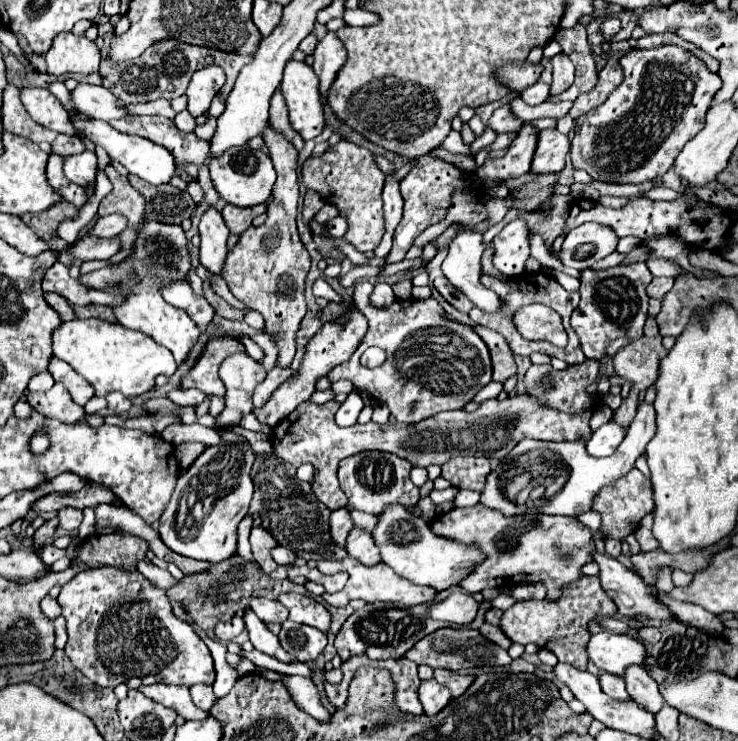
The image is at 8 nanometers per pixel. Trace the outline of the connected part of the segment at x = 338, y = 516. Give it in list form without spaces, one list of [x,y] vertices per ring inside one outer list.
[[[336,509],[330,515],[330,535],[334,539],[334,543],[338,543],[340,547],[346,545],[346,535],[352,529],[352,519],[348,515],[348,509]]]

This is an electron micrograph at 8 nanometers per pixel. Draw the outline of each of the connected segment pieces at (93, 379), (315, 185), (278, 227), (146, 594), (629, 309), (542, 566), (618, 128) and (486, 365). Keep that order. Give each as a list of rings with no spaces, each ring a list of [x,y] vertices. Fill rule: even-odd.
[[[104,319],[64,321],[62,327],[54,331],[52,349],[56,357],[66,361],[94,387],[96,397],[108,397],[114,391],[126,397],[142,395],[154,389],[154,379],[158,375],[170,377],[178,367],[170,351],[148,339],[148,335],[142,335],[142,331],[130,331],[120,323]]]
[[[340,139],[322,157],[318,159],[310,157],[304,163],[302,181],[306,189],[320,193],[320,197],[326,203],[338,207],[340,215],[348,223],[348,231],[344,235],[348,243],[352,243],[362,253],[372,253],[380,245],[384,235],[384,219],[382,219],[384,175],[382,171],[378,171],[374,155],[368,149]]]
[[[268,127],[262,137],[278,173],[278,179],[272,189],[272,203],[266,211],[266,223],[262,227],[248,227],[240,235],[240,241],[228,251],[226,263],[222,265],[222,277],[226,279],[236,299],[240,299],[250,309],[256,309],[264,317],[264,333],[270,335],[278,347],[276,367],[288,369],[296,353],[296,331],[306,313],[304,279],[310,269],[310,255],[296,231],[298,151],[272,127]]]
[[[116,567],[84,569],[62,587],[58,603],[62,607],[62,615],[66,617],[68,629],[68,643],[64,651],[70,657],[72,665],[80,669],[98,687],[116,687],[120,683],[126,683],[128,687],[140,687],[150,683],[184,685],[184,675],[194,675],[194,681],[198,683],[214,683],[216,673],[210,649],[196,635],[190,623],[174,615],[164,589],[154,587],[142,573],[128,573]],[[168,659],[176,659],[172,675],[168,675]]]
[[[632,263],[632,265],[616,265],[616,267],[608,267],[608,269],[584,269],[580,275],[580,305],[574,309],[572,313],[572,327],[580,337],[582,343],[582,351],[586,357],[600,361],[600,375],[608,373],[614,375],[612,371],[612,355],[624,347],[626,343],[638,339],[642,335],[642,327],[644,321],[648,317],[648,295],[646,295],[646,287],[652,281],[652,273],[646,267],[646,263]]]
[[[476,503],[466,509],[454,507],[448,513],[442,513],[430,523],[430,529],[436,535],[454,539],[462,545],[478,545],[484,553],[484,561],[470,571],[460,589],[474,595],[484,587],[492,587],[492,581],[502,585],[512,585],[512,581],[542,583],[546,587],[548,599],[558,599],[562,587],[582,577],[582,567],[594,559],[594,533],[584,527],[576,517],[554,517],[554,515],[516,515],[504,517],[498,511]]]
[[[662,45],[662,47],[654,47],[654,49],[630,49],[622,59],[620,59],[620,65],[624,69],[624,81],[620,87],[616,87],[614,93],[608,95],[608,99],[596,107],[594,111],[588,111],[582,119],[580,119],[580,125],[578,125],[578,131],[572,139],[572,147],[570,147],[570,159],[572,159],[572,165],[578,169],[584,169],[592,179],[596,181],[606,181],[606,183],[646,183],[646,181],[654,181],[658,177],[662,177],[674,157],[678,155],[678,151],[682,151],[682,147],[694,137],[698,135],[698,131],[702,131],[702,123],[706,123],[706,111],[710,107],[710,101],[712,101],[712,95],[720,89],[722,81],[720,81],[720,75],[718,73],[712,73],[704,67],[702,59],[698,59],[696,55],[692,55],[690,51],[682,49],[682,47],[676,47],[676,45]]]
[[[356,283],[356,307],[364,307],[368,317],[368,333],[360,347],[346,361],[336,365],[328,379],[334,383],[338,379],[348,379],[354,387],[370,393],[376,401],[390,407],[390,413],[400,423],[418,423],[434,413],[448,409],[464,409],[464,405],[492,381],[492,365],[486,343],[472,327],[450,321],[444,307],[434,299],[396,299],[392,305],[376,309],[370,303],[372,283]],[[368,347],[382,347],[386,351],[386,361],[380,367],[364,369],[358,359]]]

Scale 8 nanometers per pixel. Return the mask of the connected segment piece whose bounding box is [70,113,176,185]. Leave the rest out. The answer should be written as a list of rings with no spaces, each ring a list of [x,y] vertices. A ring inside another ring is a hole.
[[[74,113],[70,117],[70,123],[74,125],[76,131],[84,133],[84,137],[88,141],[92,141],[94,145],[106,149],[106,153],[110,155],[112,161],[120,161],[132,175],[138,175],[146,183],[162,185],[162,183],[168,183],[176,175],[176,171],[174,171],[174,157],[170,155],[170,151],[166,151],[164,147],[160,147],[160,145],[156,145],[152,141],[146,141],[146,139],[142,139],[138,135],[120,133],[110,123],[100,121],[100,119],[90,119],[90,117],[82,115],[82,113]]]

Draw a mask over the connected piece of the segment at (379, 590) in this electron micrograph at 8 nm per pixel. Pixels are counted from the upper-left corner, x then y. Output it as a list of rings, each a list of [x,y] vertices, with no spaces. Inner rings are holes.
[[[346,555],[346,559],[321,559],[317,562],[317,568],[324,574],[335,574],[341,571],[346,571],[350,575],[346,587],[338,593],[324,593],[324,601],[332,607],[346,607],[352,599],[364,599],[368,603],[375,601],[384,602],[387,605],[404,608],[416,604],[426,604],[432,601],[432,587],[418,587],[416,583],[410,583],[408,579],[402,579],[400,575],[396,575],[390,567],[386,567],[386,563],[378,563],[374,567],[366,567],[362,563],[358,563],[356,559],[352,559],[350,555]]]

